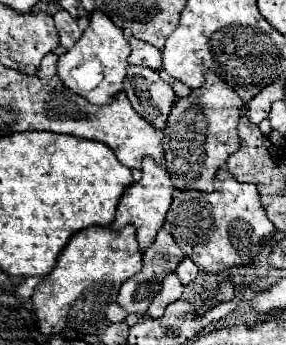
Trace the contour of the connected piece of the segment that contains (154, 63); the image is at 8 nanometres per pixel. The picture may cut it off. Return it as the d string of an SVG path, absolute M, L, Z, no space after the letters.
M129 38L131 44L131 56L127 58L129 64L139 64L139 66L147 66L153 70L161 68L161 50L157 50L155 46L141 42L137 38Z

